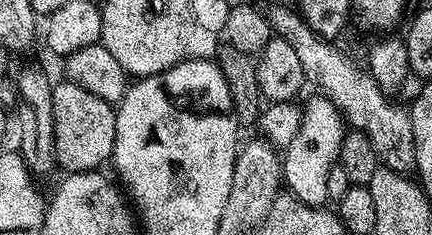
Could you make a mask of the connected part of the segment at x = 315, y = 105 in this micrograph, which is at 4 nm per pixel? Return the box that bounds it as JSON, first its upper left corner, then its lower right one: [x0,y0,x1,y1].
[282,96,346,206]

